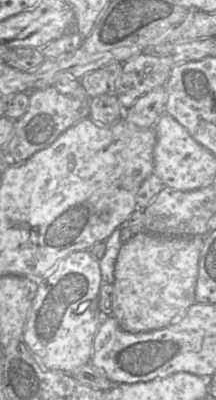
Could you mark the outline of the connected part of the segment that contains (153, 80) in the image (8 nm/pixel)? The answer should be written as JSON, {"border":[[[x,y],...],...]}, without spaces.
{"border":[[[140,53],[124,62],[115,91],[123,110],[154,88],[165,86],[174,66],[171,55]]]}

